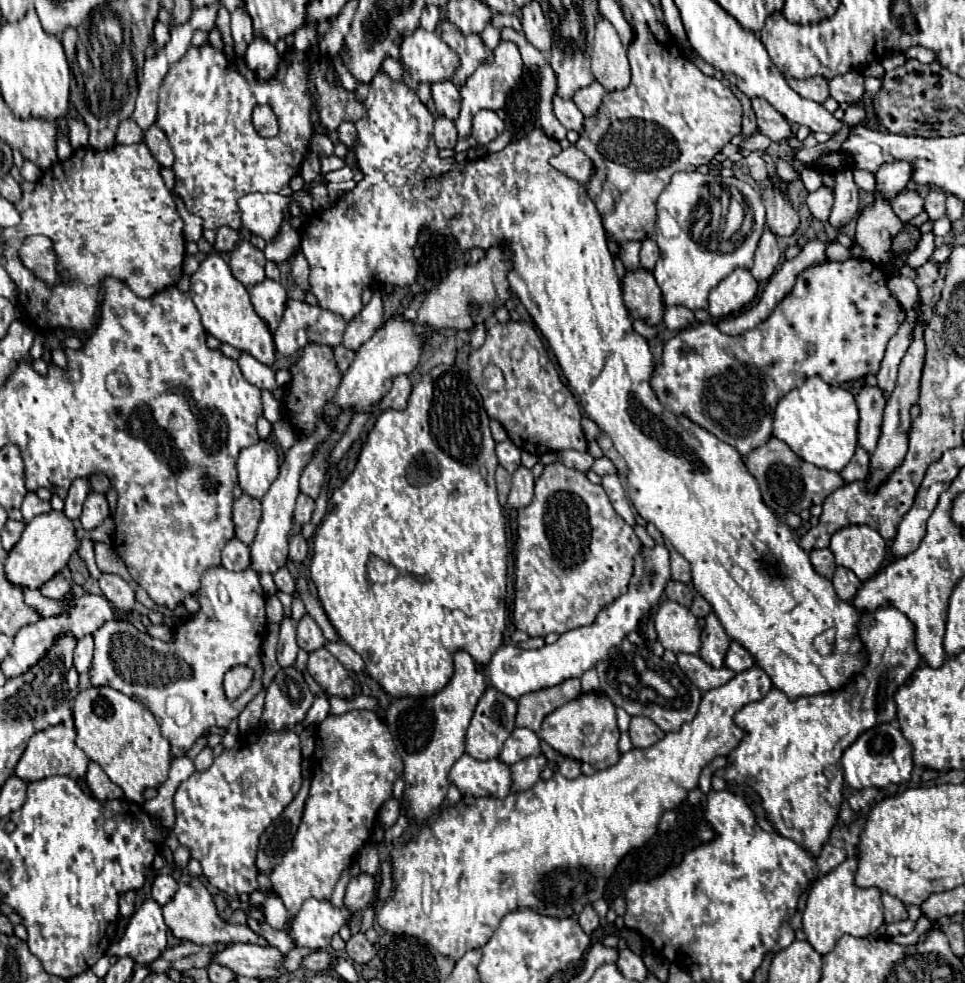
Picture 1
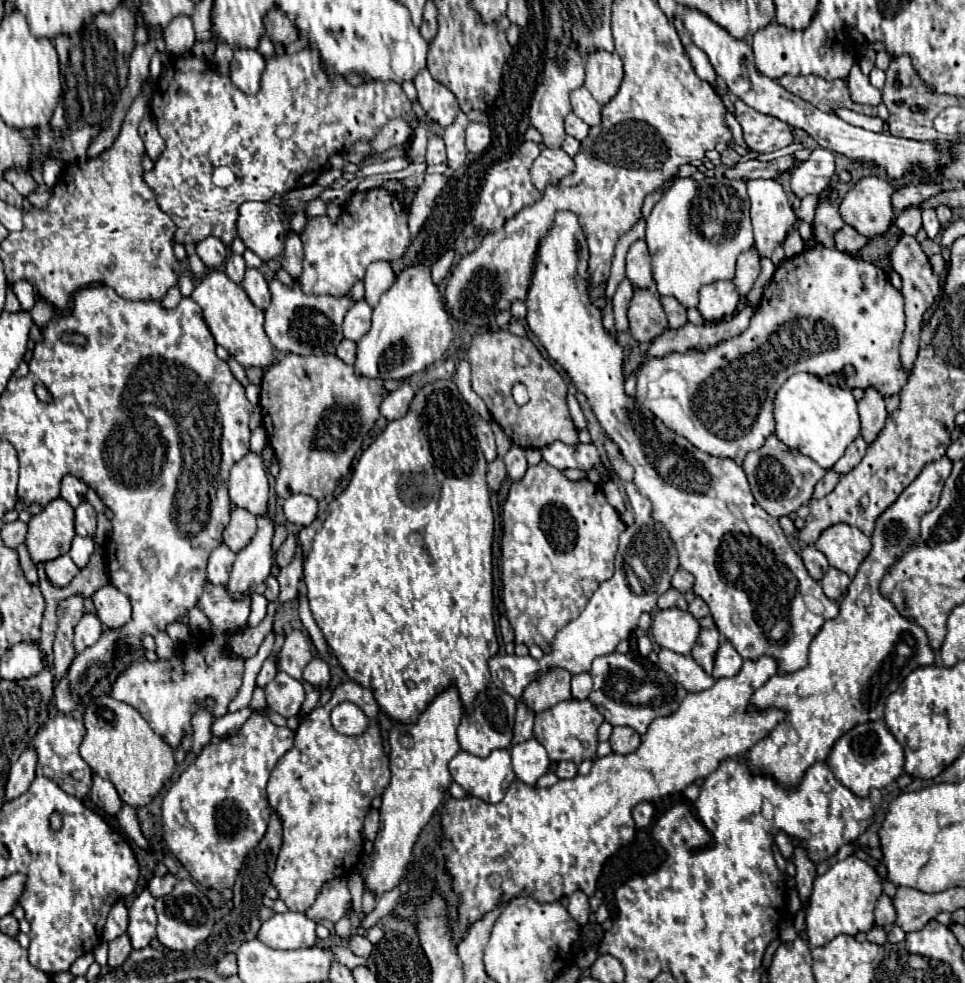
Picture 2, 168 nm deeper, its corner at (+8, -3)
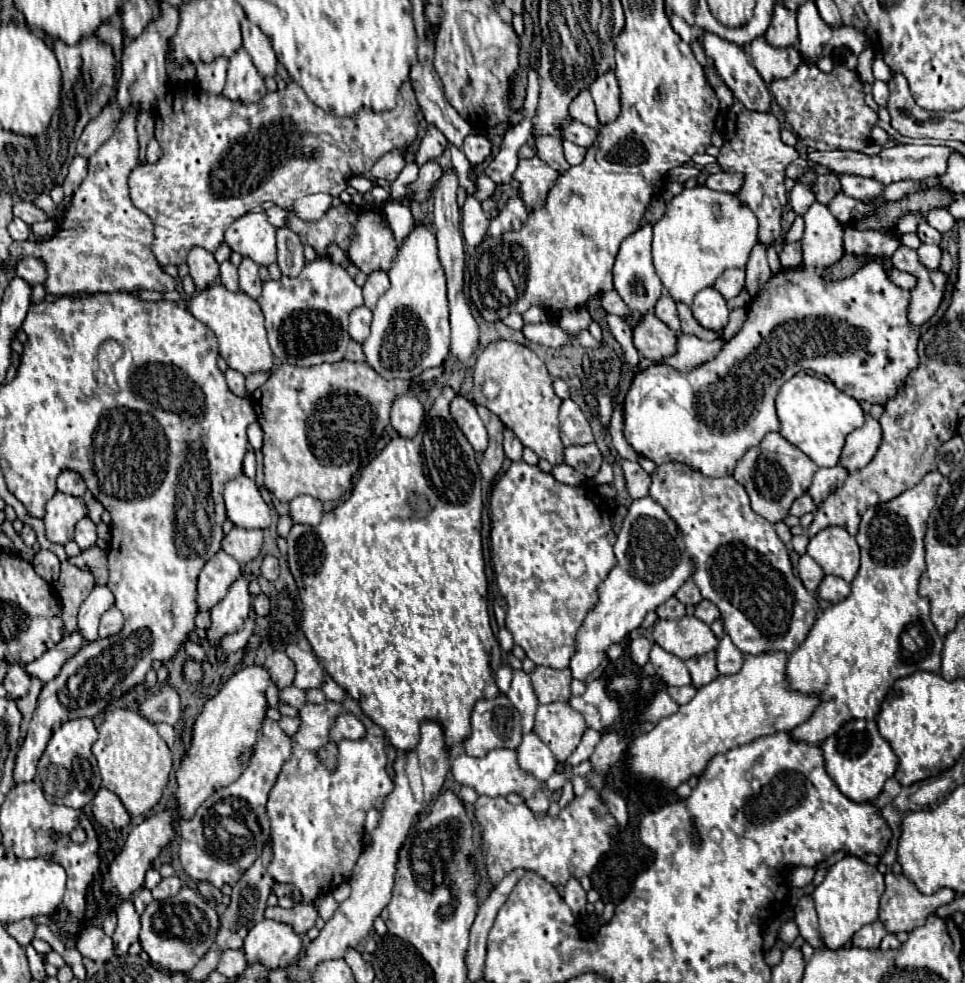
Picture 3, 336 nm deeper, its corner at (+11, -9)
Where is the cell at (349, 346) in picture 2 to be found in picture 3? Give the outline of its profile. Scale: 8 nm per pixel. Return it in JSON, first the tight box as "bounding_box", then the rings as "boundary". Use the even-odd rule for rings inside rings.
{"bounding_box":[346,342,364,362],"boundary":[[[350,342],[348,344],[348,352],[346,352],[346,360],[352,360],[352,362],[362,362],[364,360],[364,352],[362,352],[362,344],[360,342]]]}

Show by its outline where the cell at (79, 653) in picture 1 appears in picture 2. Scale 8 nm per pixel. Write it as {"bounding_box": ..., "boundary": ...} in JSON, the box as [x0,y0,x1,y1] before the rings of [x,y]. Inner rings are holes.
{"bounding_box":[75,614,101,654],"boundary":[[[85,614],[79,624],[75,626],[75,654],[81,654],[87,646],[93,646],[101,636],[101,622],[93,614]]]}

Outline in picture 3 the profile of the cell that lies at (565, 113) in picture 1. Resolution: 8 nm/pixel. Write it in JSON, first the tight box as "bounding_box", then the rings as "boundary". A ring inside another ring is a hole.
{"bounding_box":[564,122,598,148],"boundary":[[[570,122],[570,126],[566,126],[566,134],[564,138],[578,144],[578,146],[584,146],[584,148],[590,148],[594,144],[598,136],[598,130],[582,124],[582,122]]]}

